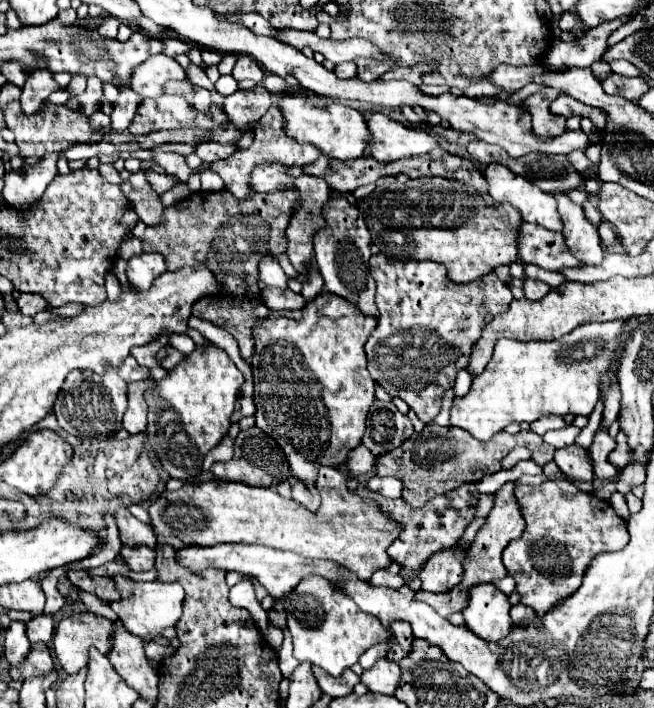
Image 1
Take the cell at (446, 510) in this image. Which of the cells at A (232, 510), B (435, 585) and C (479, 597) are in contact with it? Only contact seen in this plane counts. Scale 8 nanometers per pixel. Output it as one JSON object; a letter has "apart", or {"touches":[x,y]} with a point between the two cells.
{"A":{"touches":[385,516]},"B":{"touches":[440,550]},"C":"apart"}

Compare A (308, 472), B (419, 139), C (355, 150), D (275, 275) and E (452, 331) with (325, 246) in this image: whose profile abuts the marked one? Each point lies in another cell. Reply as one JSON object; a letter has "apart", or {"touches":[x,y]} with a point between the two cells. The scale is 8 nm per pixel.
{"A":{"touches":[350,302]},"B":"apart","C":"apart","D":"apart","E":{"touches":[374,285]}}

